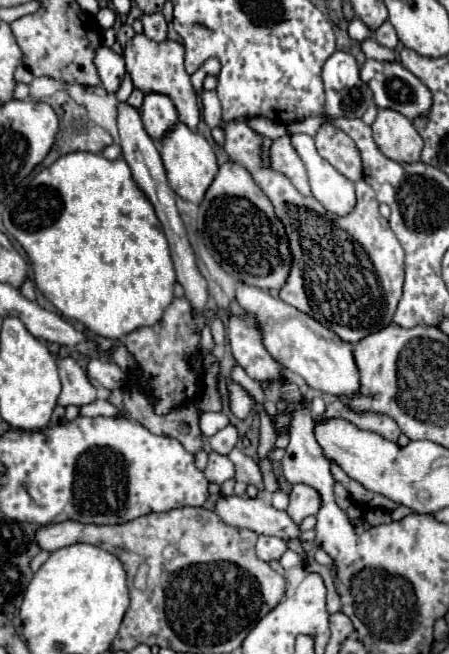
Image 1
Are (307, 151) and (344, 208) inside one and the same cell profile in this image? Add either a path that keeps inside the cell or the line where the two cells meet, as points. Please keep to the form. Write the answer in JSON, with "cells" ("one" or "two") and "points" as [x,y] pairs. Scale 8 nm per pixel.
{"cells":"one","points":[[333,176]]}

